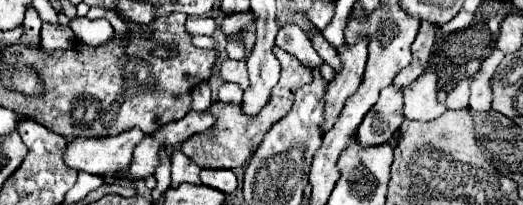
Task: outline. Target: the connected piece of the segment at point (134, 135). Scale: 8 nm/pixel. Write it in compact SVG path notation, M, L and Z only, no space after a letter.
M137 128L113 138L75 138L65 150L65 164L89 174L125 170L129 158L133 158L133 146L137 146L141 138L145 138L145 134Z

